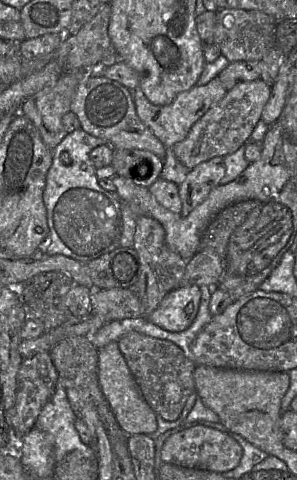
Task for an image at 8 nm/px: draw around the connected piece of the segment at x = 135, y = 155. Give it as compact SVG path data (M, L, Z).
M113 149L111 166L115 169L116 175L149 188L160 178L163 160L147 150Z

